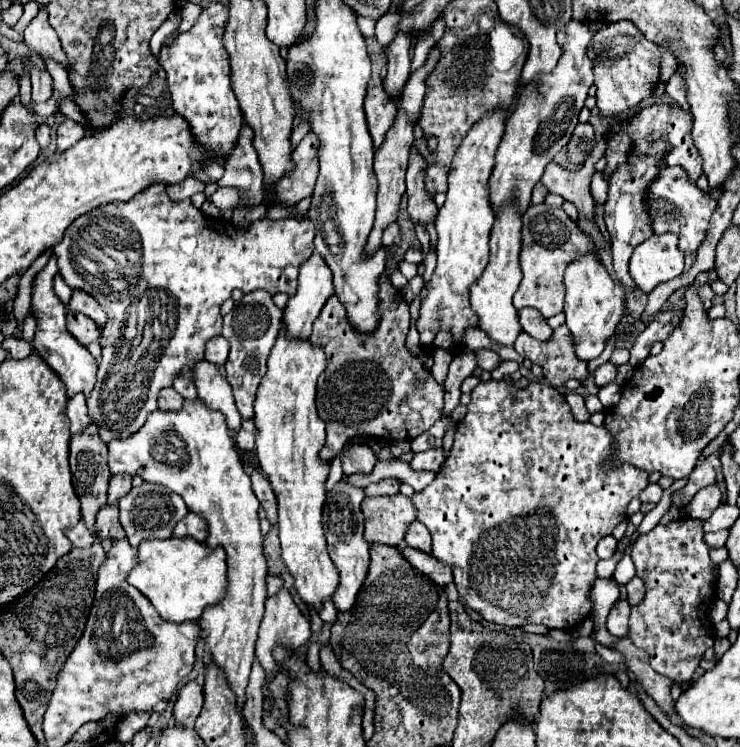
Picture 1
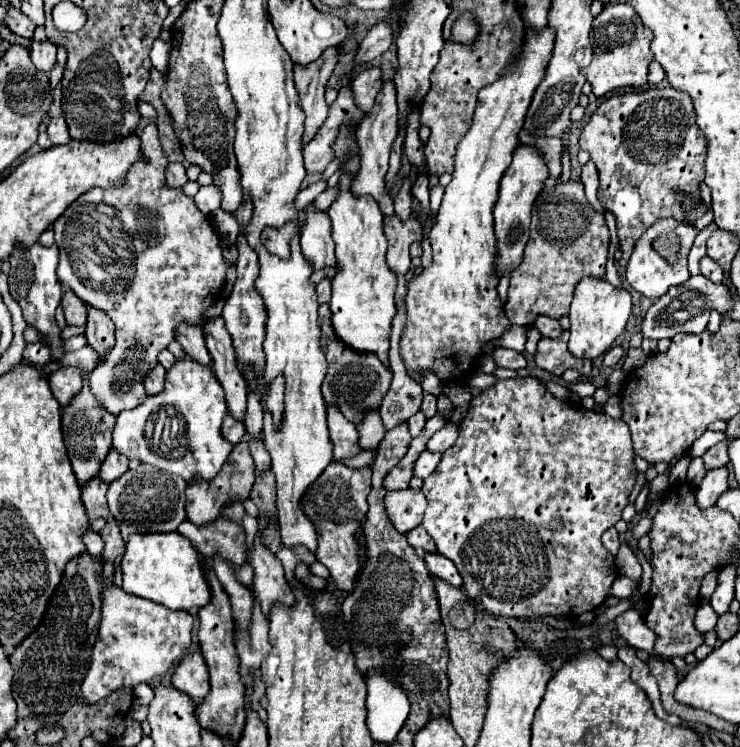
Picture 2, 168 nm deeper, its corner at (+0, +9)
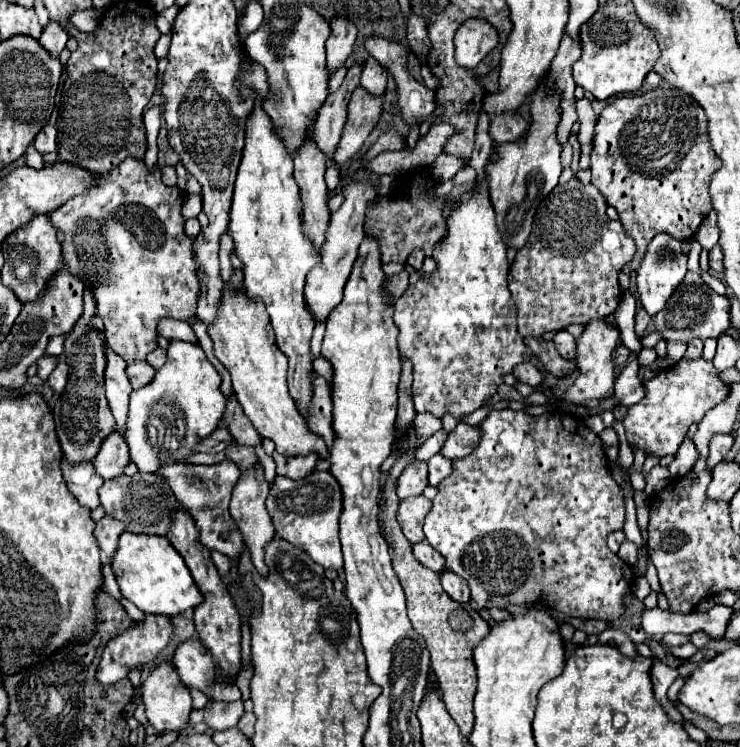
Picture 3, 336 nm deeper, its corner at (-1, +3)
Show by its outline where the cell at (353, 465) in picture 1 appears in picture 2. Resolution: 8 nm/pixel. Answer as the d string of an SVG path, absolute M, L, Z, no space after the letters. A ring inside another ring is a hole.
M327 405L327 427L333 441L333 457L337 461L361 453L357 445L359 435L357 435L355 425L349 419L345 419L343 413L339 413L335 405Z

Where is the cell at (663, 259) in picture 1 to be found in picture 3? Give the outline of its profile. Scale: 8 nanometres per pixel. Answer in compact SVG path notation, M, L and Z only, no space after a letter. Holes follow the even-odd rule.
M660 233L652 239L652 243L648 245L646 249L646 255L640 263L640 267L636 269L636 289L638 289L638 299L642 303L642 307L654 317L660 309L664 309L668 297L676 291L676 287L680 285L680 281L684 279L686 275L686 261L688 261L688 249L690 249L690 243L694 241L692 239L684 239L684 241L678 241L678 239L672 239L672 235L668 233ZM664 251L670 251L672 257L670 259L660 259L660 253Z

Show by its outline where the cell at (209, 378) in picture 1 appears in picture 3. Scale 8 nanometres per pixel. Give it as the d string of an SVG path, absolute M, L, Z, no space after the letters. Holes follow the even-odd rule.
M160 319L158 323L158 335L166 337L166 339L182 339L188 343L198 345L198 337L192 331L192 327L186 321L176 321L176 319Z

